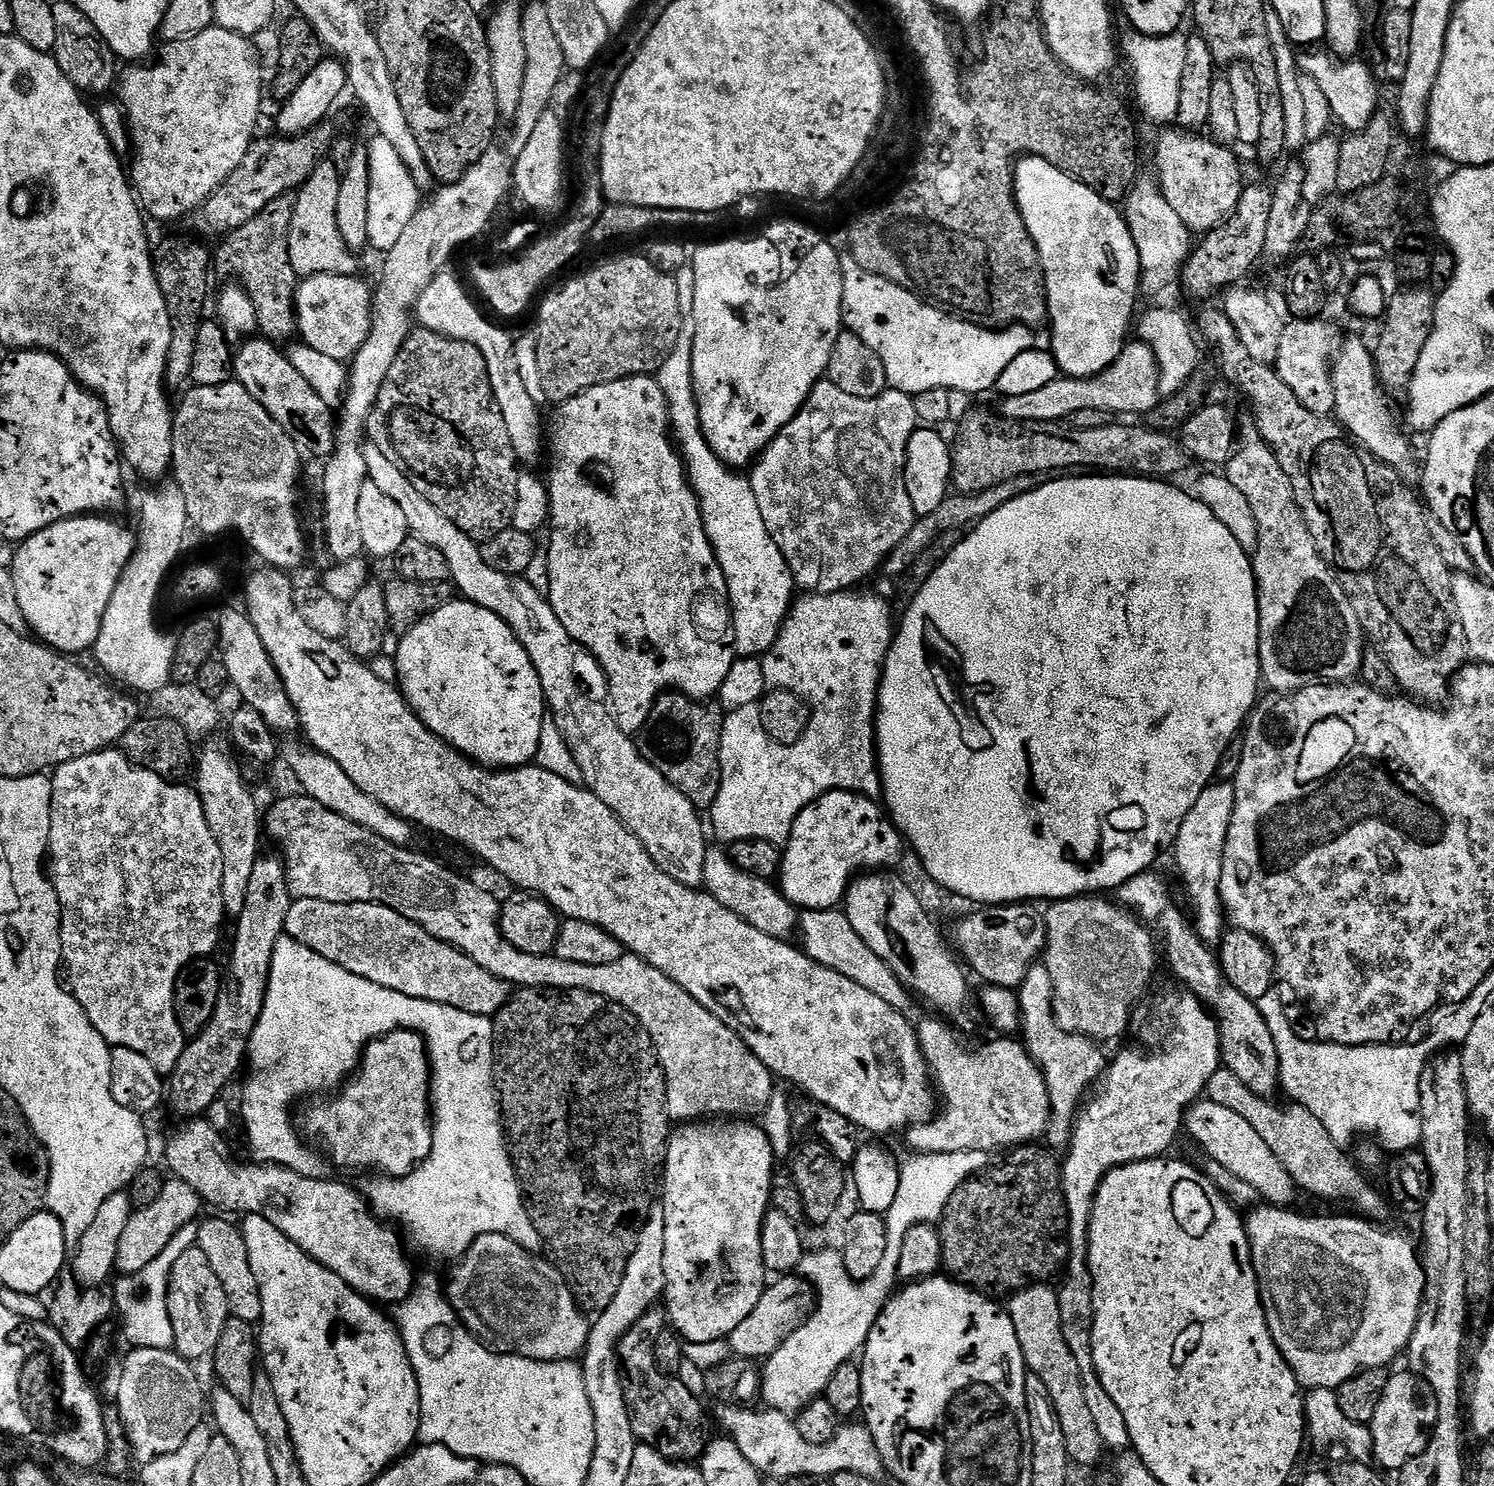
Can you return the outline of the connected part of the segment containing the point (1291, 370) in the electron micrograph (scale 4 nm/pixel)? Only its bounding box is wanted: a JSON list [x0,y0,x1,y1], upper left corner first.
[1274,318,1342,416]

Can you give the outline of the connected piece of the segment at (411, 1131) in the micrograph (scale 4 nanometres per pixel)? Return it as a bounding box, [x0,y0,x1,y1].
[299,1028,432,1178]

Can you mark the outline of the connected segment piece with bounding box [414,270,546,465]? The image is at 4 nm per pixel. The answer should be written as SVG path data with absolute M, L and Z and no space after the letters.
M445 270L426 286L420 295L420 301L414 309L415 319L419 327L429 328L449 336L455 340L465 340L478 350L482 350L482 358L486 358L486 366L490 374L490 386L496 395L498 406L502 410L502 418L506 418L506 430L510 430L510 446L514 446L514 454L521 465L541 463L546 452L546 424L540 421L540 404L530 398L526 390L526 382L518 374L516 346L513 337L508 337L496 324L491 324L476 309L477 301L468 297L468 292Z

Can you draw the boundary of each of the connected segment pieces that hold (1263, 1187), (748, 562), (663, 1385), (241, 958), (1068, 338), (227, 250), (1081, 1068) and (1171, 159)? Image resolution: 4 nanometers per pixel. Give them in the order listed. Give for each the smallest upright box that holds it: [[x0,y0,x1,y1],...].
[[1183,1098,1298,1206],[658,323,794,658],[620,1310,710,1462],[166,855,293,1118],[1014,158,1142,378],[214,195,298,342],[1020,962,1108,1150],[1152,130,1242,234]]

